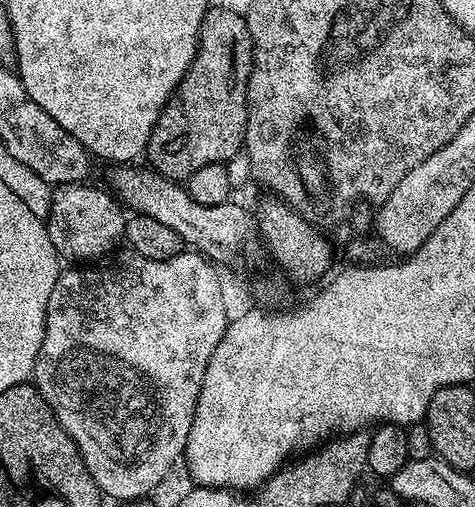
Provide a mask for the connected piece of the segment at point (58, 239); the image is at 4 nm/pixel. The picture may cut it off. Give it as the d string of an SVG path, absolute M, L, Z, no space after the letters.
M81 182L79 184L62 184L53 189L51 210L46 219L47 232L50 242L53 243L61 259L68 262L90 262L101 259L106 252L111 253L116 247L116 242L123 239L125 211L120 202L109 192Z

